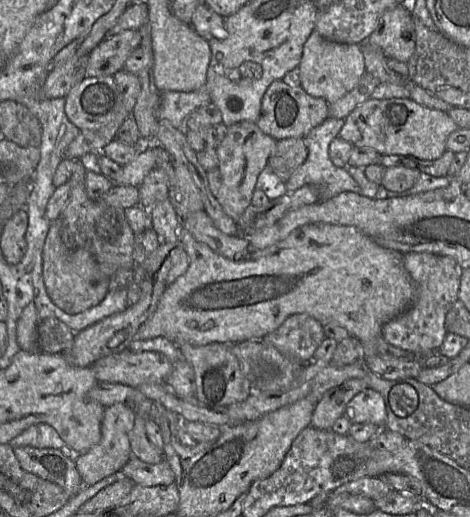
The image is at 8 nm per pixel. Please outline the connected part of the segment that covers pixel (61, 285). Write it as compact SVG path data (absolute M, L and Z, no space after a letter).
M60 218L52 221L43 249L43 279L53 303L68 314L78 314L98 305L109 292L110 278L104 274L94 257L85 249L71 251L64 245L61 236Z

